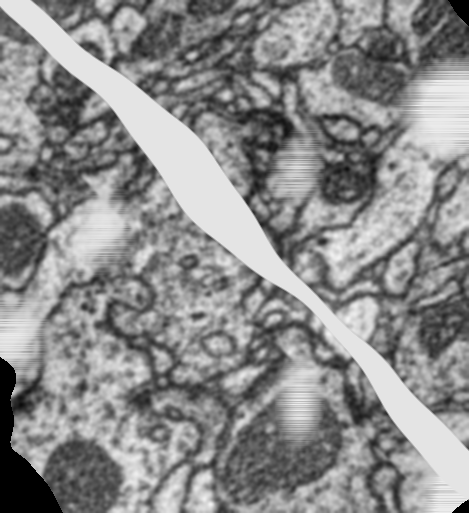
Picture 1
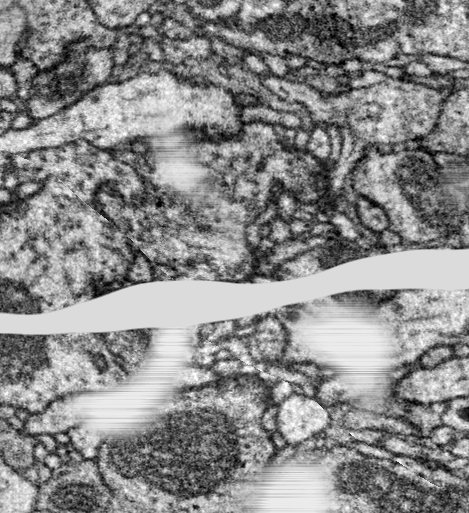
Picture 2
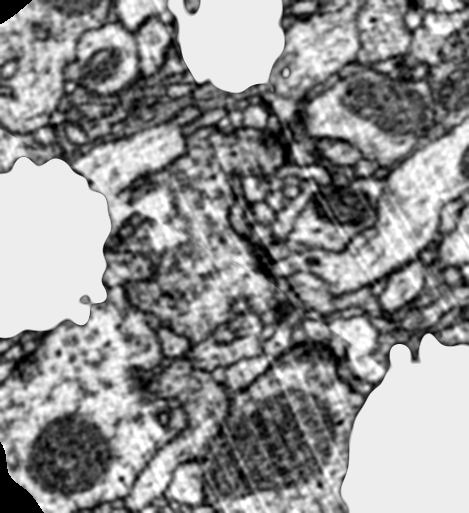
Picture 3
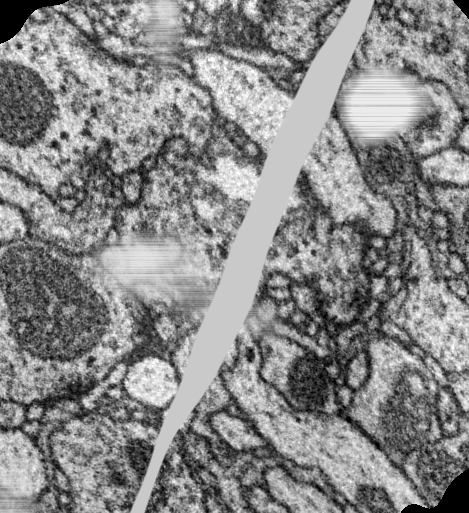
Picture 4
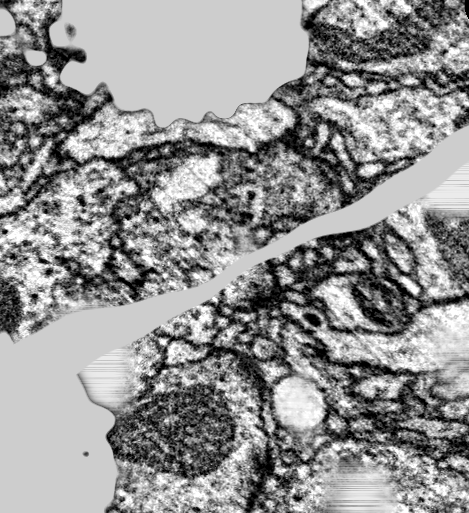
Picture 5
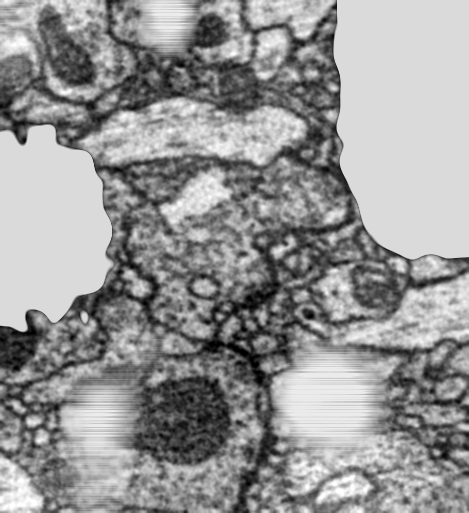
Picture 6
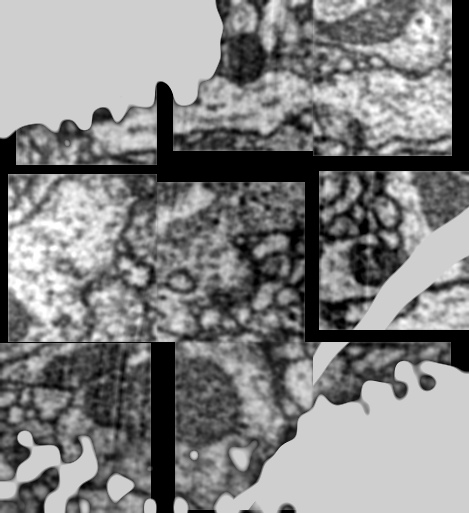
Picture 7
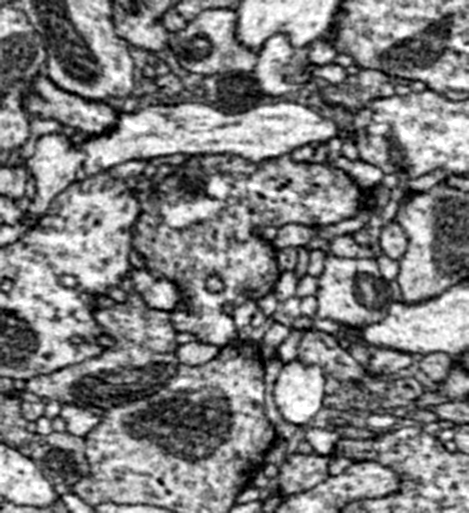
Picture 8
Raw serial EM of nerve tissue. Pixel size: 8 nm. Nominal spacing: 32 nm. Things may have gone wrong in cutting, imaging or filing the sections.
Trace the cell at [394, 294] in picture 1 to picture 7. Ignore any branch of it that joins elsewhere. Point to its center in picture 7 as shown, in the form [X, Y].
[376, 359]

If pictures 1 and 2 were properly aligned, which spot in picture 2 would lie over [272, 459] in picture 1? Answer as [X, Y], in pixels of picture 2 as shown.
[159, 455]

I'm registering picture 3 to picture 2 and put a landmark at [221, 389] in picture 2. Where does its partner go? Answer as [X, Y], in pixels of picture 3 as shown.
[280, 369]

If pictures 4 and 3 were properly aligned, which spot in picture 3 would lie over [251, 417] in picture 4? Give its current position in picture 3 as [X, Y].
[388, 266]

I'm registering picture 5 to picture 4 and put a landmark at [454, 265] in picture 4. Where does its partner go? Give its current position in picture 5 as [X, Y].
[353, 82]

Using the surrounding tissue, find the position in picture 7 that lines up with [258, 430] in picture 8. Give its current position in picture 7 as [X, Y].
[274, 419]

